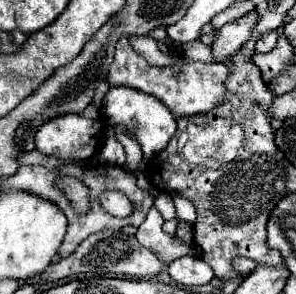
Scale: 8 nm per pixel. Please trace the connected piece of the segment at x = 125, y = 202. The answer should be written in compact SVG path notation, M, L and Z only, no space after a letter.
M106 190L106 192L102 192L102 196L98 200L100 200L100 206L112 216L126 218L126 216L132 214L132 204L130 204L130 200L128 200L128 196L124 192Z

